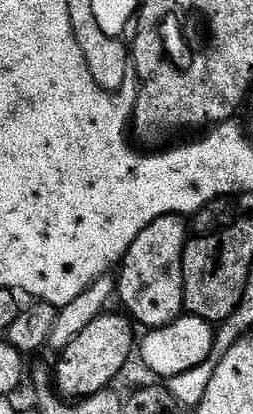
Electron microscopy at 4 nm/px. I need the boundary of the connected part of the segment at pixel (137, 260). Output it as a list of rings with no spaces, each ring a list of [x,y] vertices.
[[[180,213],[159,215],[153,222],[147,223],[135,236],[123,253],[116,275],[116,295],[129,310],[128,315],[145,324],[144,327],[162,326],[182,313],[183,279],[181,278],[180,256],[189,236],[186,219]]]

